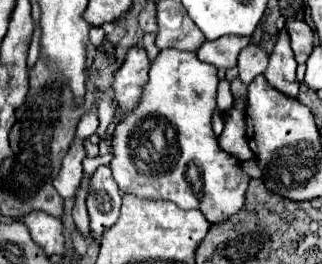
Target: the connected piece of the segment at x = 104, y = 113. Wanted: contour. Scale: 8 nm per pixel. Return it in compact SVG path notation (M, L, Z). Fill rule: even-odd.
M104 94L104 98L100 98L100 106L96 108L98 110L99 126L97 128L97 135L101 140L112 140L112 136L107 136L107 128L113 121L113 114L115 110L114 101L112 98Z

